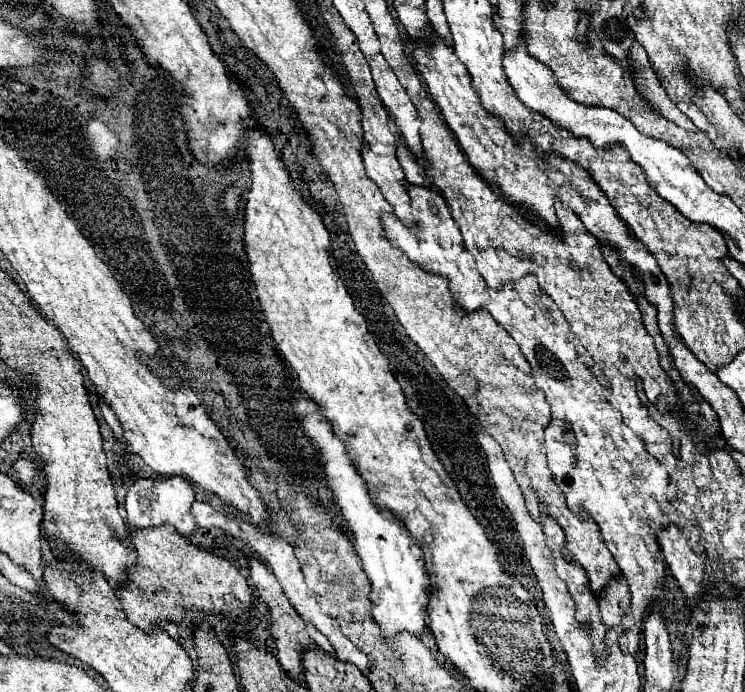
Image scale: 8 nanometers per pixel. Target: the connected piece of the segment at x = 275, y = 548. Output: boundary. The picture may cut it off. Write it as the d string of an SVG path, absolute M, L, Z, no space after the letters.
M194 502L190 512L194 514L194 520L196 520L196 524L198 524L200 528L218 526L218 528L226 530L228 534L236 536L236 540L242 540L244 544L248 544L250 550L252 550L254 554L258 554L258 556L262 558L262 562L266 562L266 566L268 566L268 568L272 570L272 574L278 578L278 582L280 582L286 598L288 598L290 604L296 608L296 612L304 618L304 622L312 624L318 632L322 632L322 634L330 640L330 644L334 646L336 658L338 658L340 662L356 664L356 660L352 660L352 658L354 658L352 654L362 654L362 652L360 652L348 638L342 636L340 626L336 624L336 620L330 618L330 616L326 616L326 614L320 610L318 596L314 594L314 584L306 584L306 576L304 576L304 572L302 572L302 568L300 568L300 560L294 556L294 548L292 548L286 540L276 538L276 536L270 536L270 534L264 534L264 532L260 532L258 528L254 528L252 524L242 522L242 520L238 520L238 518L232 518L232 516L226 516L226 514L218 514L210 504L204 504L204 502Z

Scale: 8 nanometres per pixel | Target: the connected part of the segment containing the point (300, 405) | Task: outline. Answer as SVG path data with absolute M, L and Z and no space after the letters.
M298 396L294 400L294 412L302 418L302 428L306 436L318 446L320 460L326 468L328 484L332 486L338 506L342 508L342 516L348 524L348 528L354 532L354 544L356 552L362 558L364 572L372 582L372 614L374 620L380 624L380 632L386 640L392 640L394 636L408 632L416 638L424 638L424 632L428 632L428 600L432 594L432 582L426 572L424 552L416 544L416 540L410 536L410 532L392 516L388 510L380 510L372 504L368 496L368 488L364 480L354 470L352 462L346 456L344 444L332 434L332 428L324 416L320 416L318 408L306 398Z

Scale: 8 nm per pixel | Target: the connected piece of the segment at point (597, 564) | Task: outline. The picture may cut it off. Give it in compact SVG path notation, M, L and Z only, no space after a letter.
M564 512L558 524L562 526L566 536L566 550L570 560L584 568L590 580L590 588L594 592L600 592L600 588L608 584L612 574L620 570L616 566L616 560L608 552L604 540L600 538L596 524L592 524L592 520L576 516L574 512Z

